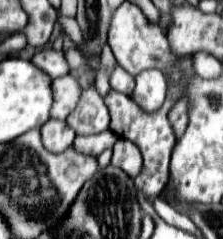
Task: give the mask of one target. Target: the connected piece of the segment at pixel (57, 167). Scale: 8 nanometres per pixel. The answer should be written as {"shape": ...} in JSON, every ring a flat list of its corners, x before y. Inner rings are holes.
{"shape":[[39,129,27,131,19,137,17,143,33,149,43,165,47,165,47,175,57,189,63,205,73,205,79,189,83,189,87,179,91,179,99,171,97,157,93,155,83,155,77,149,67,149,63,153,51,153,43,149]]}

